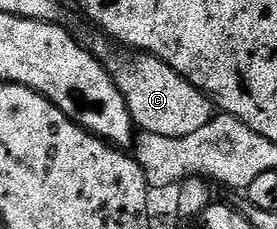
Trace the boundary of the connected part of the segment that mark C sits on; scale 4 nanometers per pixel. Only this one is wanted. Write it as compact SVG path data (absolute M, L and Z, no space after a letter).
M104 35L97 36L89 42L89 49L110 72L118 91L125 98L126 107L129 108L131 119L138 131L175 139L205 128L205 124L215 116L212 99L199 89L193 88L163 61L151 55L138 55L137 62L122 61L111 54L110 41Z

